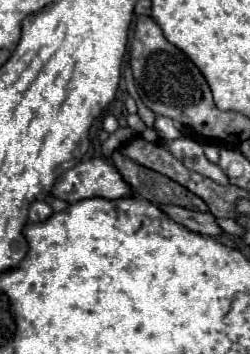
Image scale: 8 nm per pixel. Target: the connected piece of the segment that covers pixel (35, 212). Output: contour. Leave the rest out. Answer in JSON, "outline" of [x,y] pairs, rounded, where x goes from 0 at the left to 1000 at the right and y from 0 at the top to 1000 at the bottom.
{"outline":[[[140,568],[140,573],[116,585],[116,624],[124,624],[124,630],[172,630],[172,624],[188,624],[188,619],[204,613],[204,602],[212,602],[212,590],[204,590],[196,573],[180,573],[180,568]]]}

